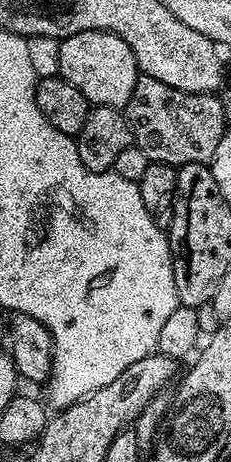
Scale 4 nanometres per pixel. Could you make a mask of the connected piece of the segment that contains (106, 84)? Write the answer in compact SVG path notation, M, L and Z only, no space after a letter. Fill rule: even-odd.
M87 30L64 37L57 46L57 70L59 75L79 94L83 94L90 105L103 108L124 109L135 90L139 69L131 46L113 32Z

